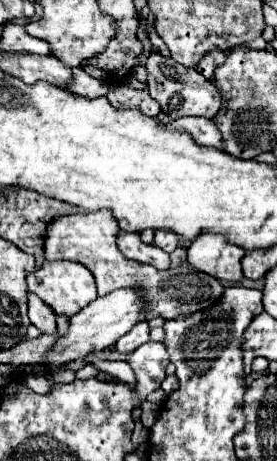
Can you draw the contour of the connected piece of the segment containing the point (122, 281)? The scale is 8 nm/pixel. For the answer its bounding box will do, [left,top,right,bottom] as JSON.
[44,209,222,319]

